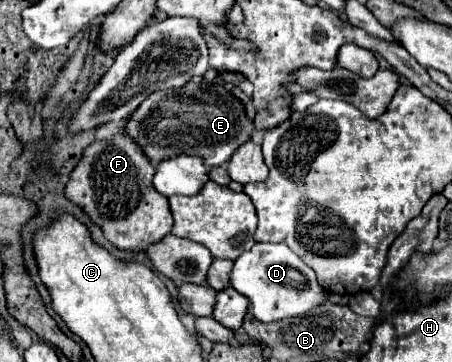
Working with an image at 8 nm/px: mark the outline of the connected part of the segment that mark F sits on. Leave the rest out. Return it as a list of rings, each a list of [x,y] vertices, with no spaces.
[[[119,134],[109,142],[93,142],[85,148],[81,162],[71,172],[65,186],[65,196],[79,206],[105,234],[105,238],[119,250],[145,252],[151,244],[161,242],[171,228],[173,216],[169,200],[153,188],[155,166],[151,166],[131,138]]]

